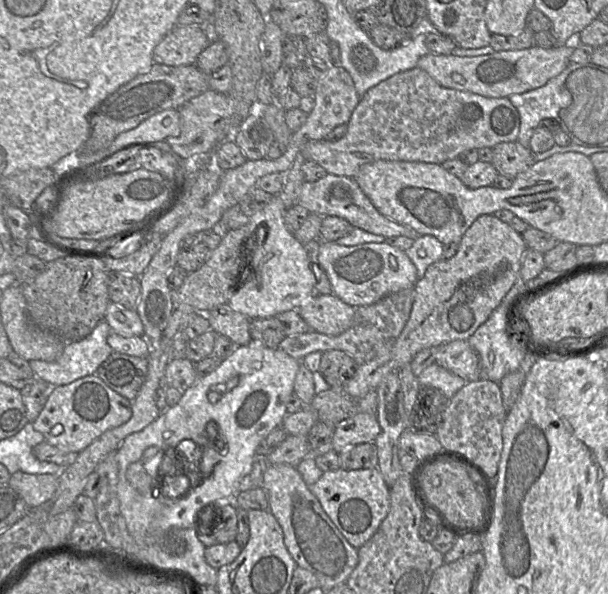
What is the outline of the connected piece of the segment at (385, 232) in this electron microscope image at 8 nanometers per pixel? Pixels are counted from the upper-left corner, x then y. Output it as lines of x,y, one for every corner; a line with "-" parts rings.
327,173
317,181
304,181
301,185
296,203
305,207
310,213
316,213
320,216
337,216
347,220
353,227
385,238
406,236
415,240
420,236
414,229
382,215
364,194
353,177

